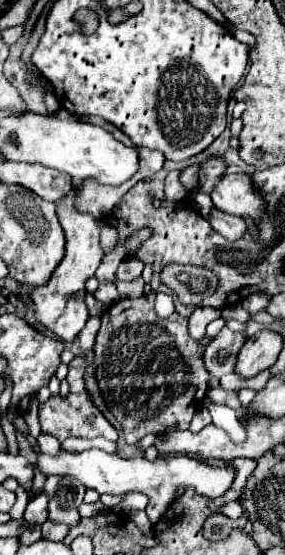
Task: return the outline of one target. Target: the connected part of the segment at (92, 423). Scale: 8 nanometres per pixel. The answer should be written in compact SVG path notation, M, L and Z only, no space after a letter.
M74 358L70 362L70 372L68 372L68 384L70 384L70 396L66 400L62 400L60 396L52 396L48 402L42 404L42 408L38 410L38 420L40 420L40 428L42 434L50 434L54 438L58 438L60 442L70 438L70 436L82 436L82 438L96 438L96 436L104 436L108 440L118 440L118 432L116 428L100 414L100 410L92 404L90 396L84 390L84 370L86 370L86 362L84 358Z

